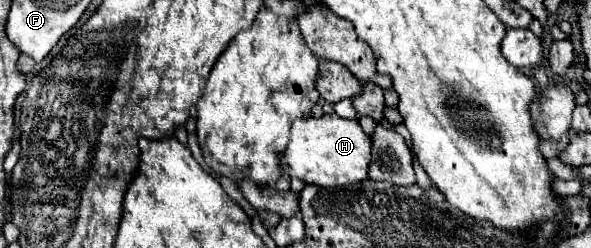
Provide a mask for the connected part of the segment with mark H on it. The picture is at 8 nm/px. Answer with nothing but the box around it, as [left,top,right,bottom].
[282,113,372,187]

